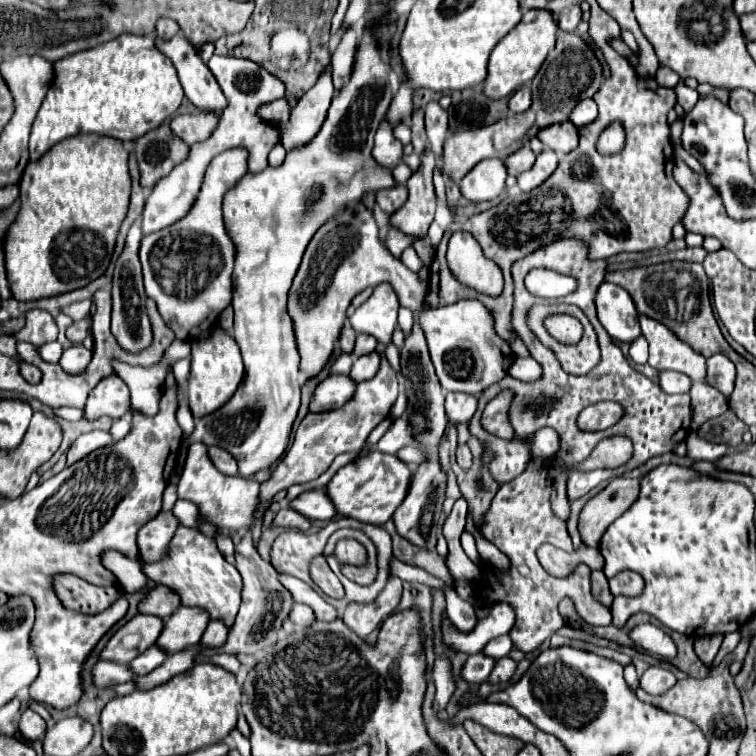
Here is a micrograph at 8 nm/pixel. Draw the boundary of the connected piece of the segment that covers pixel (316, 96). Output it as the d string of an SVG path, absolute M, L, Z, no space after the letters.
M331 69L319 75L315 87L311 87L297 103L291 107L291 115L286 126L282 127L282 142L286 151L297 147L299 143L305 145L325 121L329 103L333 97L333 81Z

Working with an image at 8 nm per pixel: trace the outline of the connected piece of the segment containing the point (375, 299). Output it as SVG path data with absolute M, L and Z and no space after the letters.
M383 283L373 289L371 297L357 307L353 315L349 315L349 323L357 333L371 335L381 345L387 345L397 325L397 309L399 301L395 291L389 283Z

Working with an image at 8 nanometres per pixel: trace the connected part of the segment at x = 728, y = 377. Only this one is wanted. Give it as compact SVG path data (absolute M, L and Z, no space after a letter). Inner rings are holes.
M715 354L707 359L707 381L727 397L733 391L733 361L724 354Z

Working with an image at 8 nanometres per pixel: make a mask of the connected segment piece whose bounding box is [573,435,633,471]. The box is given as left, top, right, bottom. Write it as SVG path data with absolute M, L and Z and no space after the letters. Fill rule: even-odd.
M613 435L603 439L593 453L581 463L573 466L575 470L589 471L598 468L616 468L633 457L633 443L625 435Z

